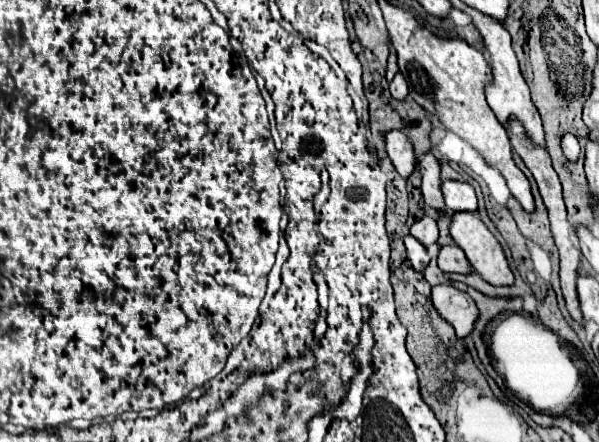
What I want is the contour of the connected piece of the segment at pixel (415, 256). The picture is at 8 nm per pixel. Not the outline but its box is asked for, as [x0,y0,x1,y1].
[405,235,429,273]

